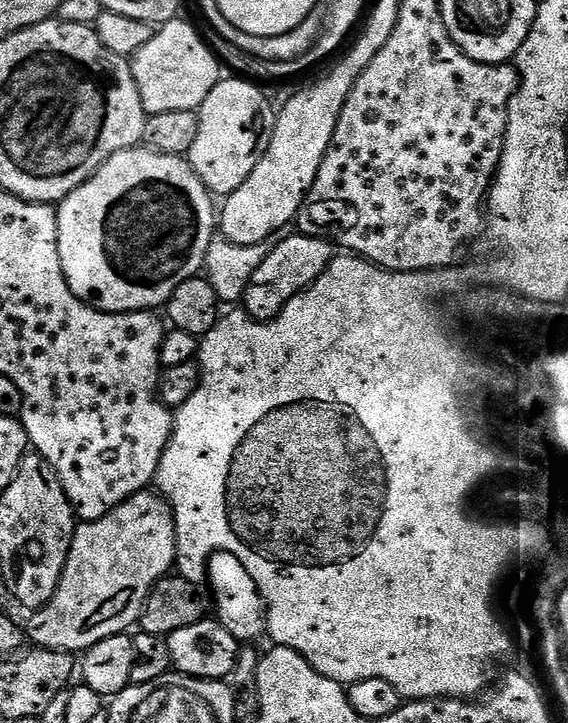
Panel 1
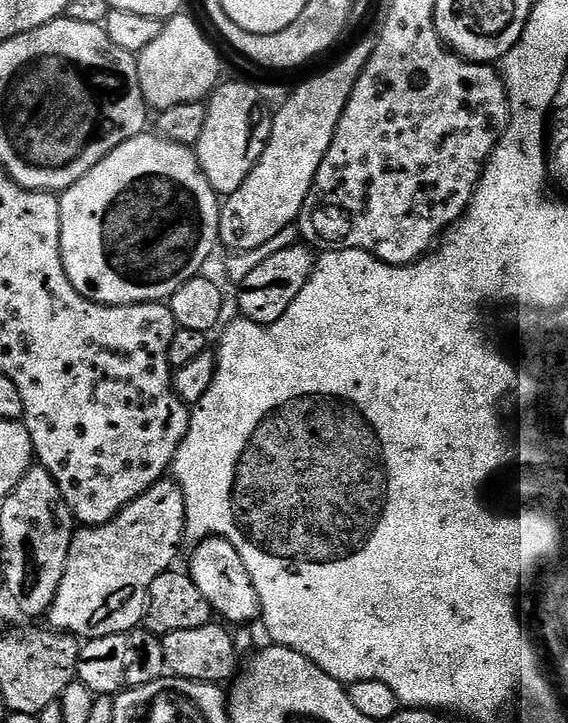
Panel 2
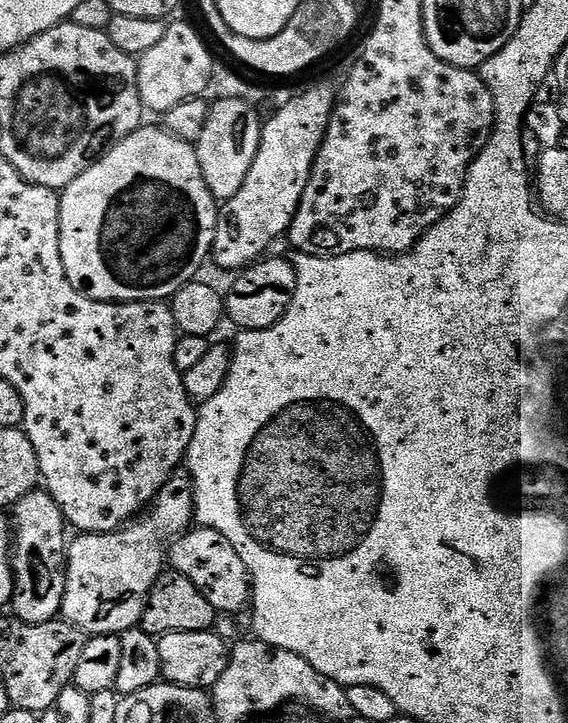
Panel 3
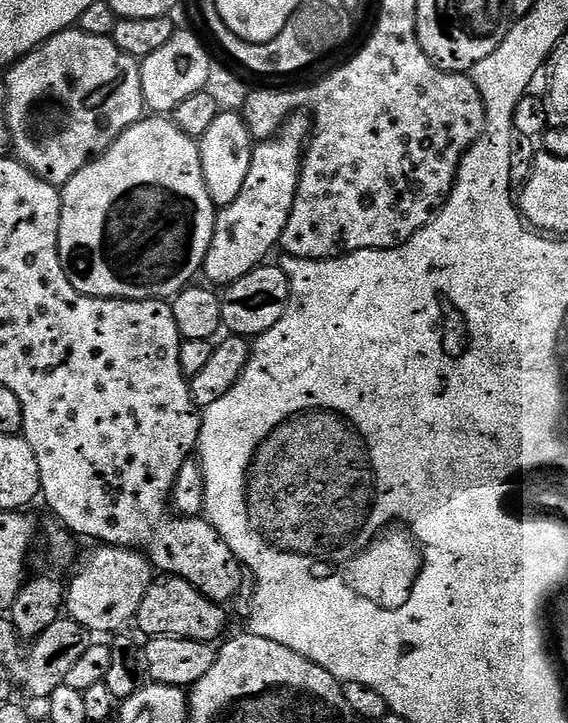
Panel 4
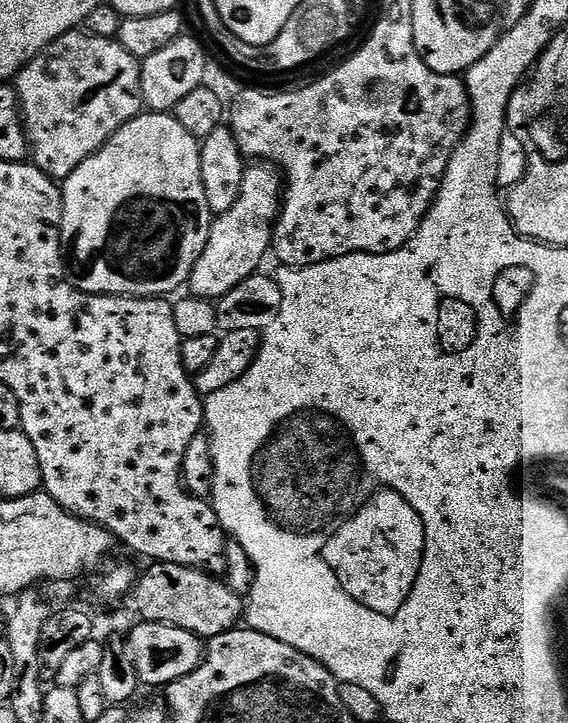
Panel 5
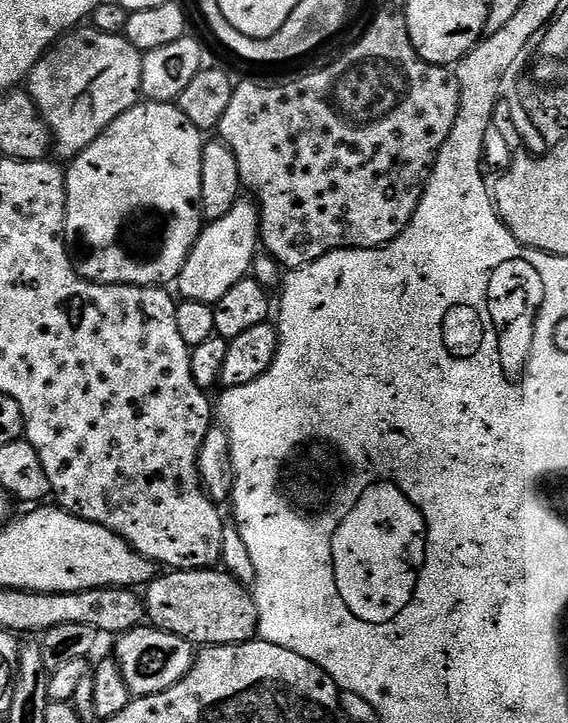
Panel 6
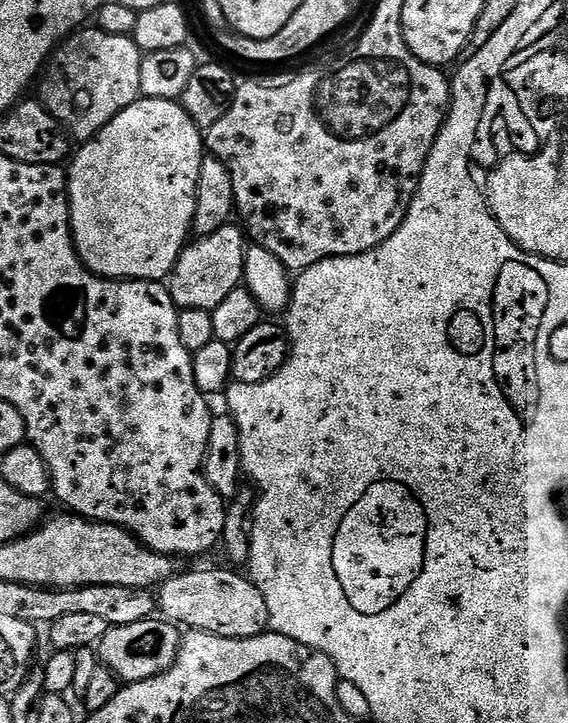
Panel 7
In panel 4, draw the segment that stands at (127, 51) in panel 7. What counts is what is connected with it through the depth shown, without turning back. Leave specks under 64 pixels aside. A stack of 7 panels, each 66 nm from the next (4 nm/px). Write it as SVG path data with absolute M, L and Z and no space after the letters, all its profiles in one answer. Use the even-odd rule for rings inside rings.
M76 26L67 32L55 32L33 52L21 56L2 80L6 86L6 122L12 135L10 148L15 159L43 180L51 180L57 186L67 184L78 169L101 155L131 124L145 119L140 65L141 61L121 50L111 36L86 34Z

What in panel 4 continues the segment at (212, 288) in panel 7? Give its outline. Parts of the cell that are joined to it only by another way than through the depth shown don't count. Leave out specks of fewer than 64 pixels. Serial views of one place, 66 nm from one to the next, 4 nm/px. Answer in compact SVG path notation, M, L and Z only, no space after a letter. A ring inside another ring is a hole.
M293 114L284 121L275 136L261 140L252 149L250 174L242 192L234 202L219 209L216 214L216 229L210 242L210 250L204 259L203 275L213 280L213 285L227 286L238 278L250 274L250 270L260 267L269 259L268 251L280 244L280 236L290 218L298 182L300 165L304 159L306 137L310 132L307 115ZM216 283L216 284L215 284Z

